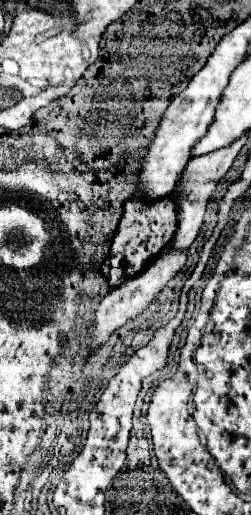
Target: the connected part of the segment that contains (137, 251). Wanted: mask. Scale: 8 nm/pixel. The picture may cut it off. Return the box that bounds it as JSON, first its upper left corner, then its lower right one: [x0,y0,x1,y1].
[102,195,176,289]

